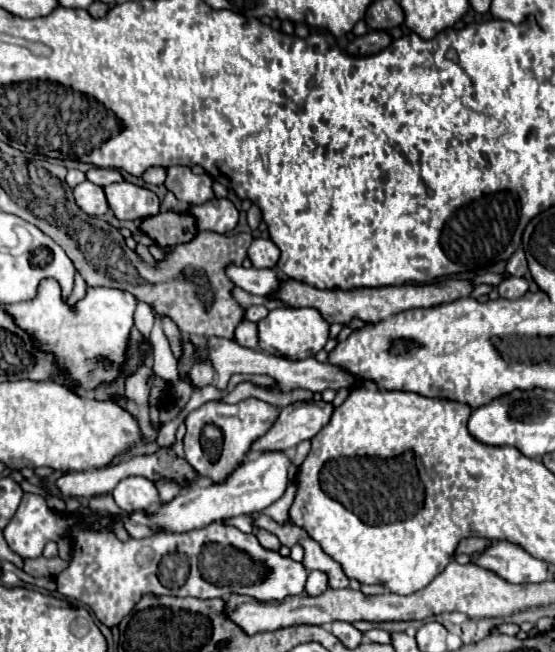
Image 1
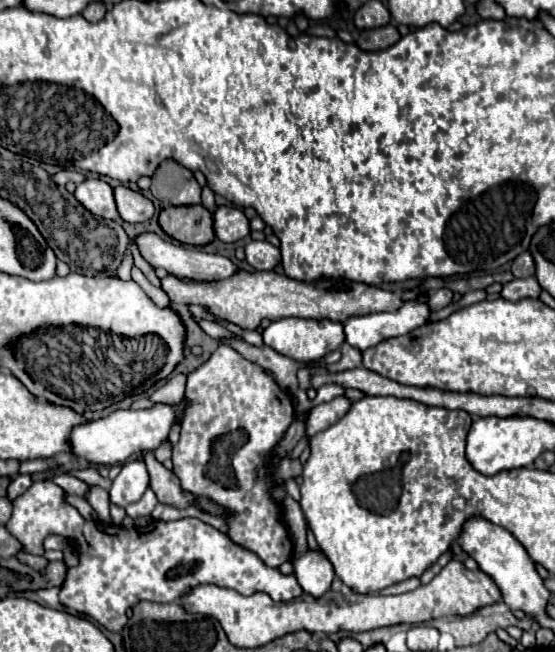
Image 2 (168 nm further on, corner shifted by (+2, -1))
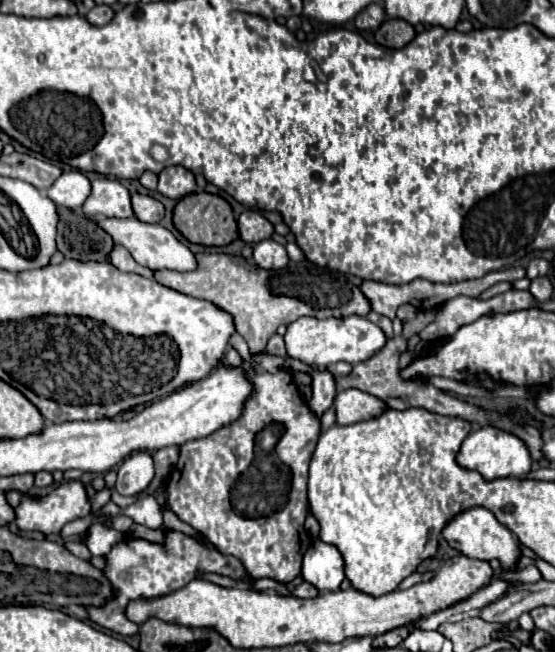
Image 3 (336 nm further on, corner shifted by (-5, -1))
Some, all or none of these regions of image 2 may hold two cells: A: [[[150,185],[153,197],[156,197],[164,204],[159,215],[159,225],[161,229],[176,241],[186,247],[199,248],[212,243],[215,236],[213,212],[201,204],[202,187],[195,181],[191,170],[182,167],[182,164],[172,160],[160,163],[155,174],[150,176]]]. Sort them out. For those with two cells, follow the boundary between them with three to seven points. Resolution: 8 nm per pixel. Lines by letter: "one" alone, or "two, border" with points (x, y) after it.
A: two, border (200, 204), (182, 204), (164, 206)

